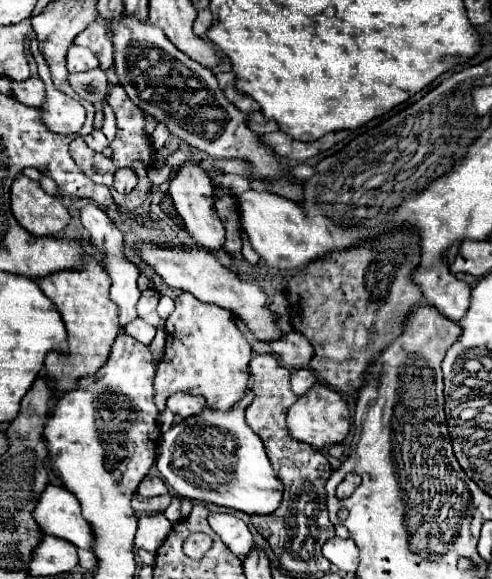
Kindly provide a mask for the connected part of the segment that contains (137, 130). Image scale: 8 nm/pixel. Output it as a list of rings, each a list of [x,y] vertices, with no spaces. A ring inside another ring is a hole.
[[[117,85],[117,87],[113,87],[113,89],[109,91],[107,103],[111,105],[111,109],[115,111],[115,117],[117,117],[117,135],[115,135],[115,139],[113,139],[113,143],[111,143],[111,147],[113,147],[113,157],[107,159],[107,157],[101,155],[101,153],[93,153],[93,151],[87,147],[87,143],[83,141],[81,135],[75,135],[75,139],[73,139],[71,145],[69,145],[69,151],[71,151],[71,157],[75,159],[75,163],[81,167],[81,171],[83,171],[85,175],[91,175],[91,167],[93,167],[93,165],[99,167],[99,175],[101,175],[101,177],[105,177],[107,173],[115,173],[117,169],[123,169],[123,167],[133,169],[133,171],[137,173],[139,183],[137,183],[137,187],[135,187],[131,193],[121,195],[121,193],[115,191],[115,187],[109,187],[109,189],[111,189],[111,195],[113,195],[113,199],[115,199],[117,205],[123,205],[123,207],[127,207],[127,209],[137,209],[137,207],[145,201],[145,193],[149,191],[149,185],[151,185],[149,179],[147,179],[147,175],[145,175],[145,169],[147,169],[147,167],[151,165],[151,161],[153,161],[153,149],[151,149],[151,145],[149,145],[149,137],[147,137],[147,131],[145,131],[145,117],[143,117],[143,111],[141,111],[137,105],[133,105],[131,99],[125,95],[125,89],[123,89],[121,85]]]

